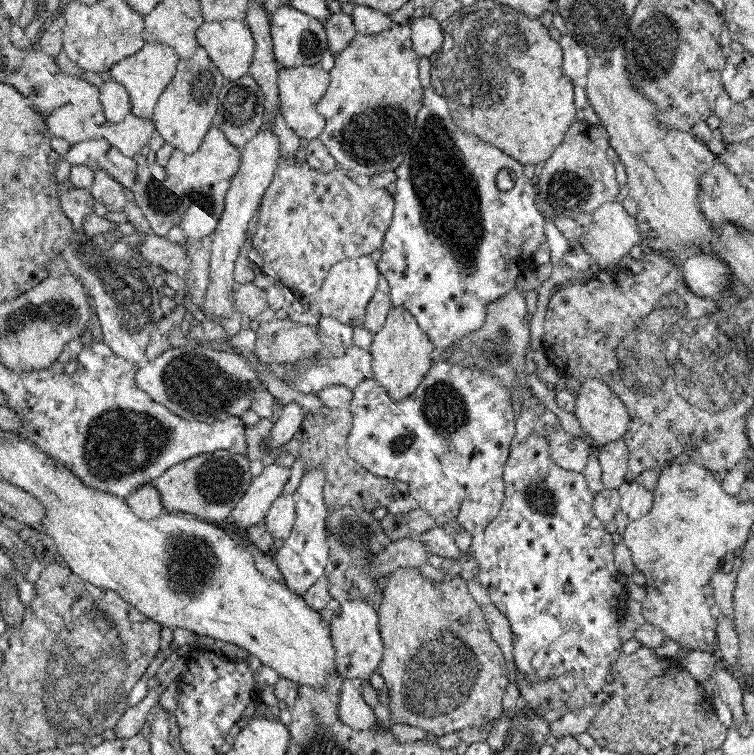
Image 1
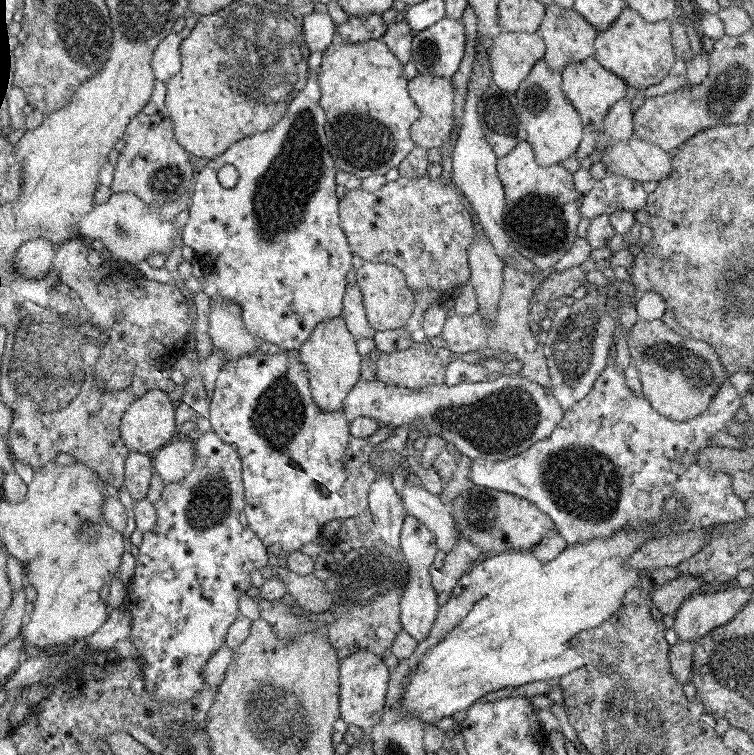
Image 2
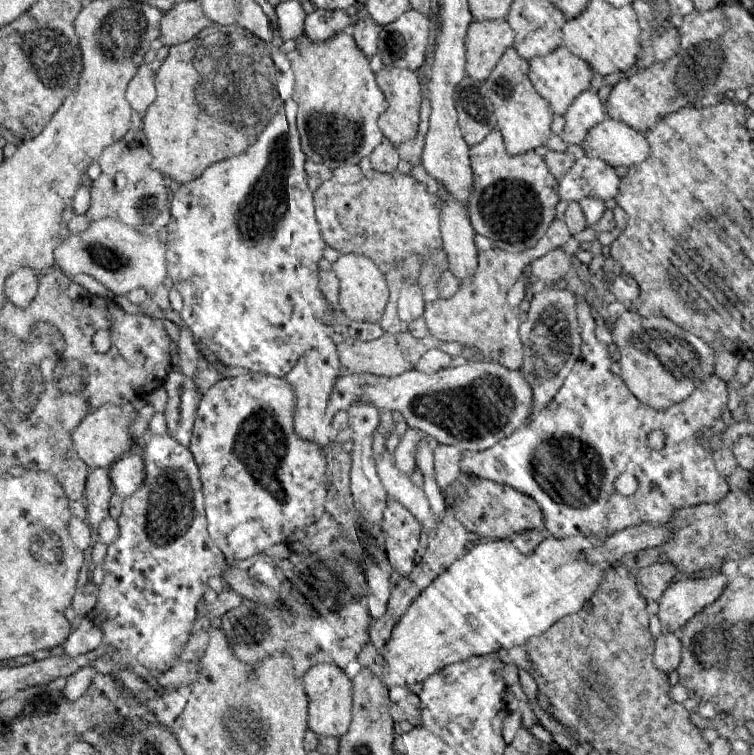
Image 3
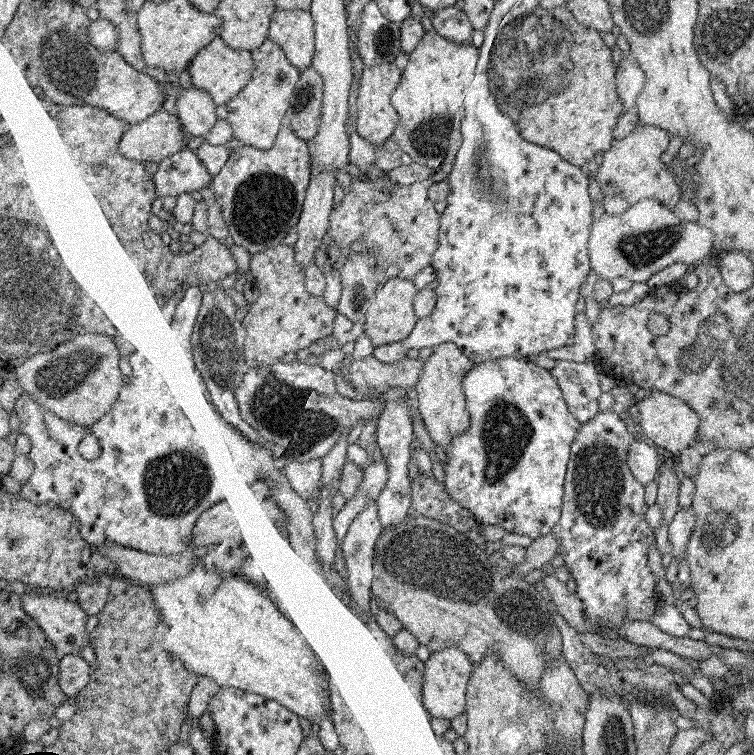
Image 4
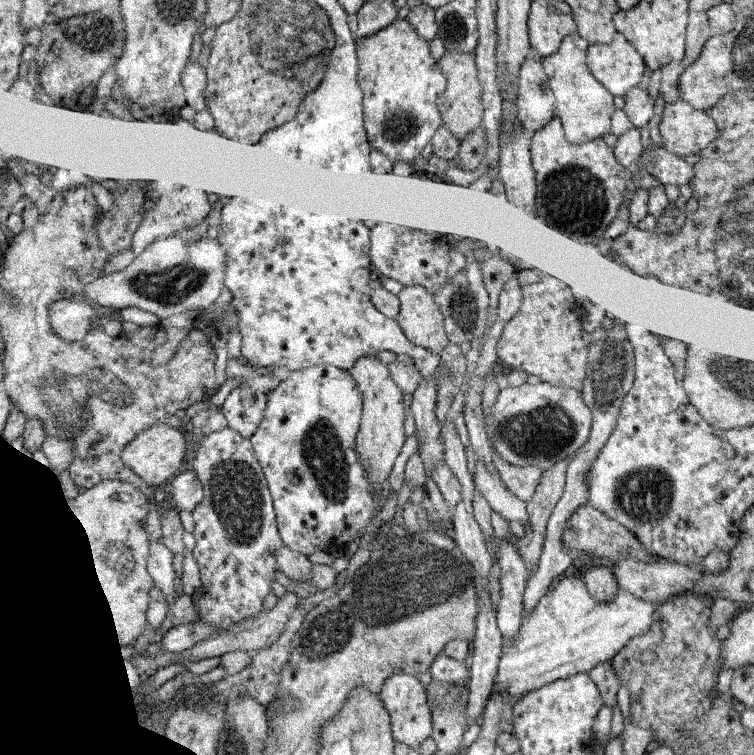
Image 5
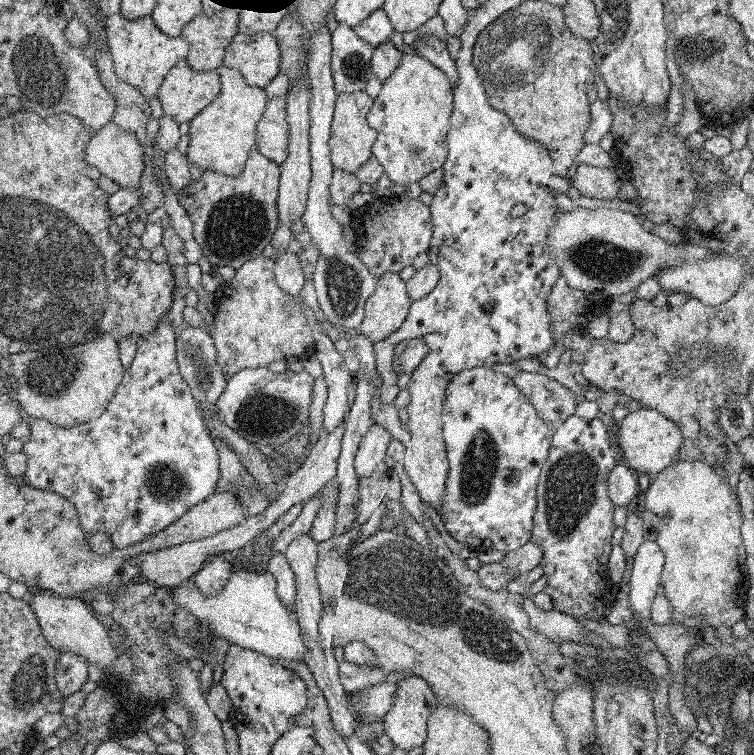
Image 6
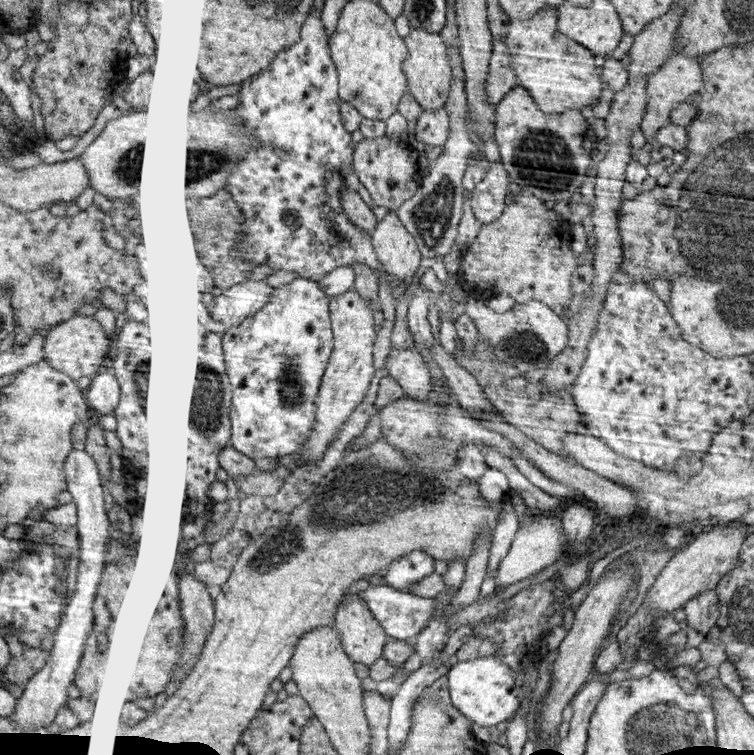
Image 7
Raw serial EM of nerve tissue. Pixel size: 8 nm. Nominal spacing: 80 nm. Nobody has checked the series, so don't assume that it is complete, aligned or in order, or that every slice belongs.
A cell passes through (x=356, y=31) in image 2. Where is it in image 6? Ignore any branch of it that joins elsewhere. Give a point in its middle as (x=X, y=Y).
(x=431, y=47)

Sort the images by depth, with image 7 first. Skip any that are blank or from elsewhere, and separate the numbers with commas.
7, 6, 5, 4, 3, 2, 1

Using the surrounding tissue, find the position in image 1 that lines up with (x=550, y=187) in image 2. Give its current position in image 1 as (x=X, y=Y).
(x=184, y=177)

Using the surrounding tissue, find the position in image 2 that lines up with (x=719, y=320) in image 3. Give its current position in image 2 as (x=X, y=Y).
(x=743, y=339)

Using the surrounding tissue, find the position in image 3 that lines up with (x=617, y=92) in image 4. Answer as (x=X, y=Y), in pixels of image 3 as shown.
(x=152, y=109)

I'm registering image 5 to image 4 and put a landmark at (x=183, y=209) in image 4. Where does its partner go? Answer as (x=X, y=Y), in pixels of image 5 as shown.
(x=657, y=197)

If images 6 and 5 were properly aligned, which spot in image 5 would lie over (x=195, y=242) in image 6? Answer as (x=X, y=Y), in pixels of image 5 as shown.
(x=617, y=217)

